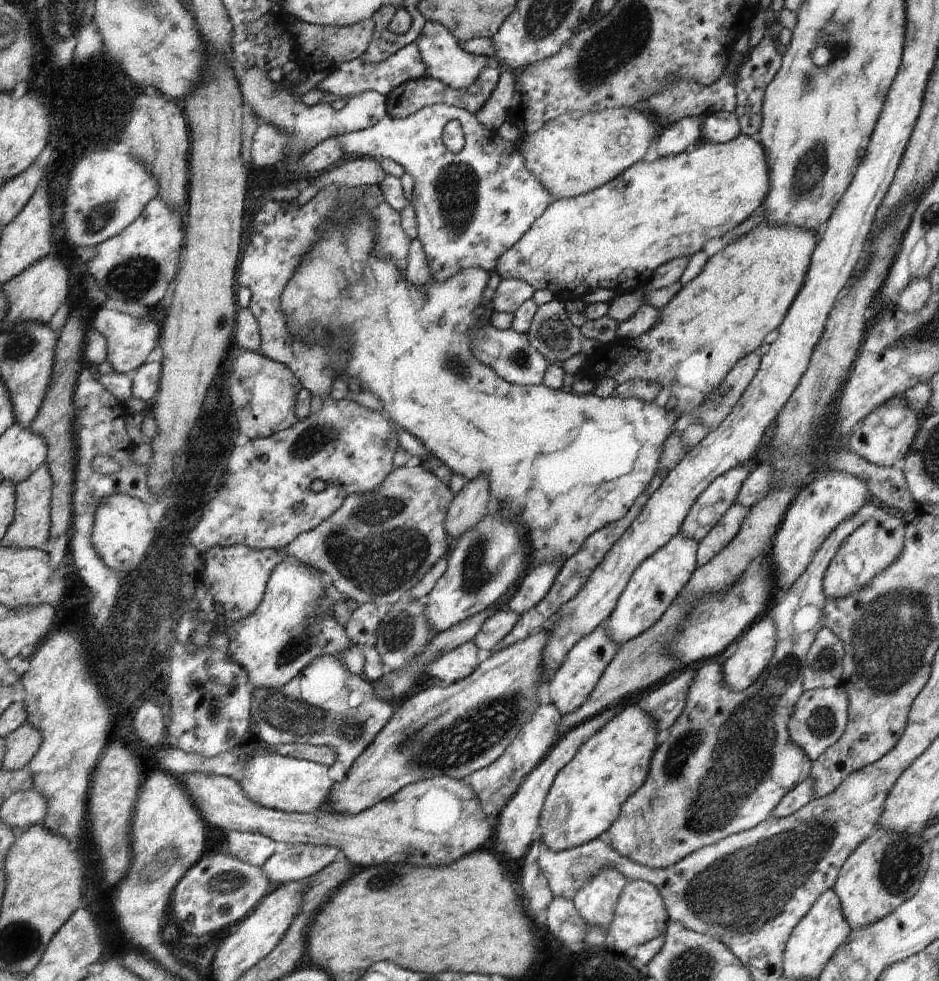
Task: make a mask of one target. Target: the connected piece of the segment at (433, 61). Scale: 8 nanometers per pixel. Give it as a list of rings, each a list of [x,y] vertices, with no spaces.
[[[426,21],[420,36],[415,40],[422,60],[425,64],[426,76],[440,79],[452,88],[469,87],[471,82],[493,62],[487,56],[478,56],[467,53],[454,38],[450,31],[443,25],[434,21]]]

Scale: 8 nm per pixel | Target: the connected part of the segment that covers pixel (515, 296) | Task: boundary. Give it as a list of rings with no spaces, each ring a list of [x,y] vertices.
[[[502,279],[491,300],[493,311],[515,313],[524,302],[532,299],[534,289],[518,279]]]

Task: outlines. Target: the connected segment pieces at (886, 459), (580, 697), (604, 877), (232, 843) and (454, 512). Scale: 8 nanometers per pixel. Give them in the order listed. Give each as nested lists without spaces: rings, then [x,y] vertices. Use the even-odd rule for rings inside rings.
[[[902,395],[893,397],[875,409],[864,419],[862,426],[851,433],[848,442],[849,450],[876,466],[894,467],[903,460],[912,443],[915,442],[922,418],[903,402]]]
[[[600,626],[588,636],[581,638],[568,651],[556,674],[551,678],[550,686],[548,686],[550,704],[554,705],[562,716],[578,710],[588,700],[591,692],[598,684],[606,665],[614,658],[620,648],[620,645],[611,641],[609,637],[606,638],[606,636],[603,627]]]
[[[602,869],[589,883],[577,891],[573,898],[574,906],[590,927],[600,927],[608,932],[614,918],[614,911],[622,889],[628,881],[616,869]]]
[[[230,831],[225,840],[230,855],[257,867],[261,867],[268,858],[280,852],[283,847],[281,843],[260,833]]]
[[[486,477],[468,481],[449,504],[444,530],[450,542],[474,528],[490,512],[492,496]]]

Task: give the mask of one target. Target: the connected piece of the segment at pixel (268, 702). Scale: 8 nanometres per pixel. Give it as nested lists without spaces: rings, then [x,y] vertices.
[[[330,655],[315,658],[288,684],[280,688],[256,689],[251,695],[251,718],[256,726],[257,741],[264,740],[270,746],[304,743],[330,747],[335,750],[337,761],[346,772],[395,713],[392,703],[374,696],[370,680],[354,674],[338,657]]]

